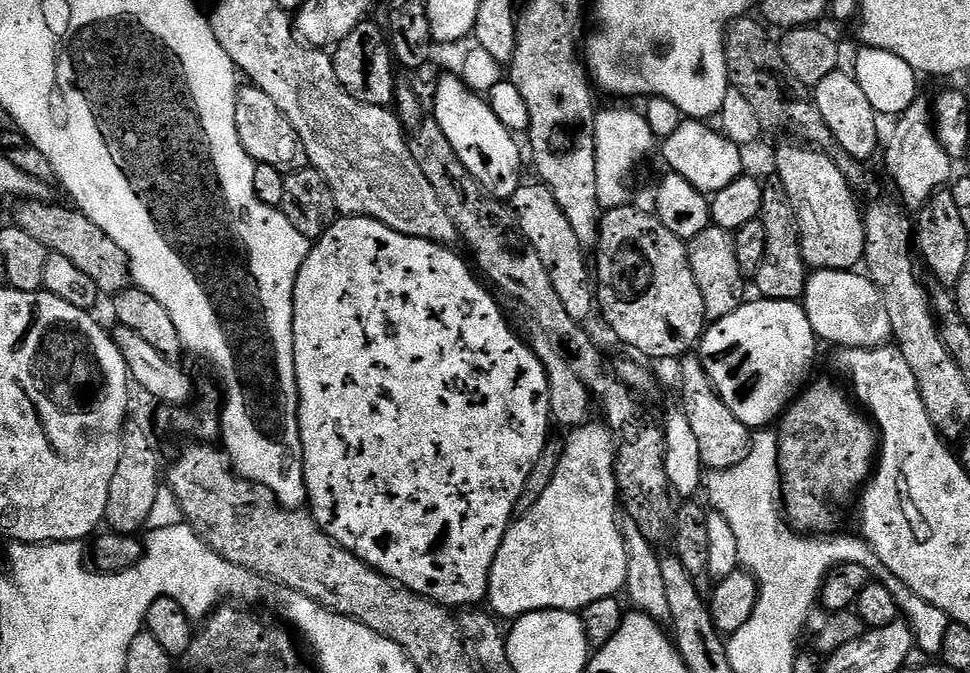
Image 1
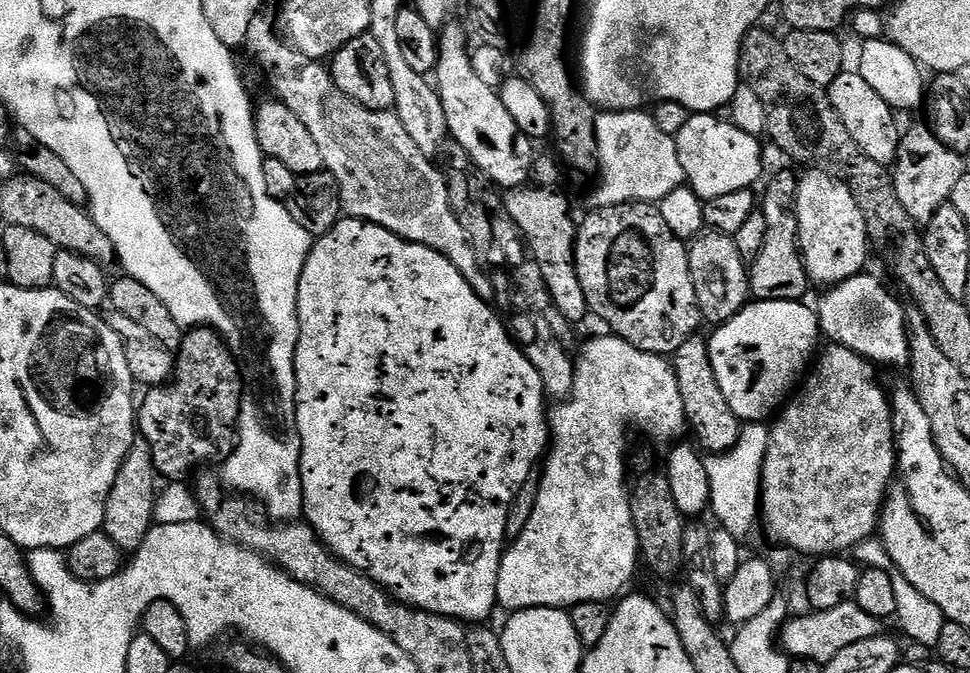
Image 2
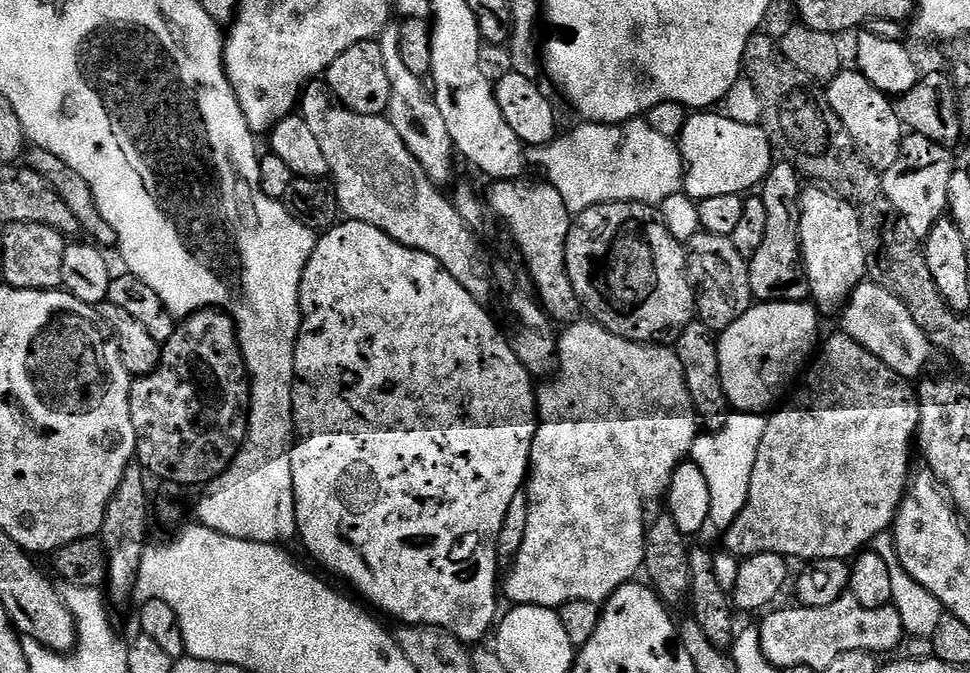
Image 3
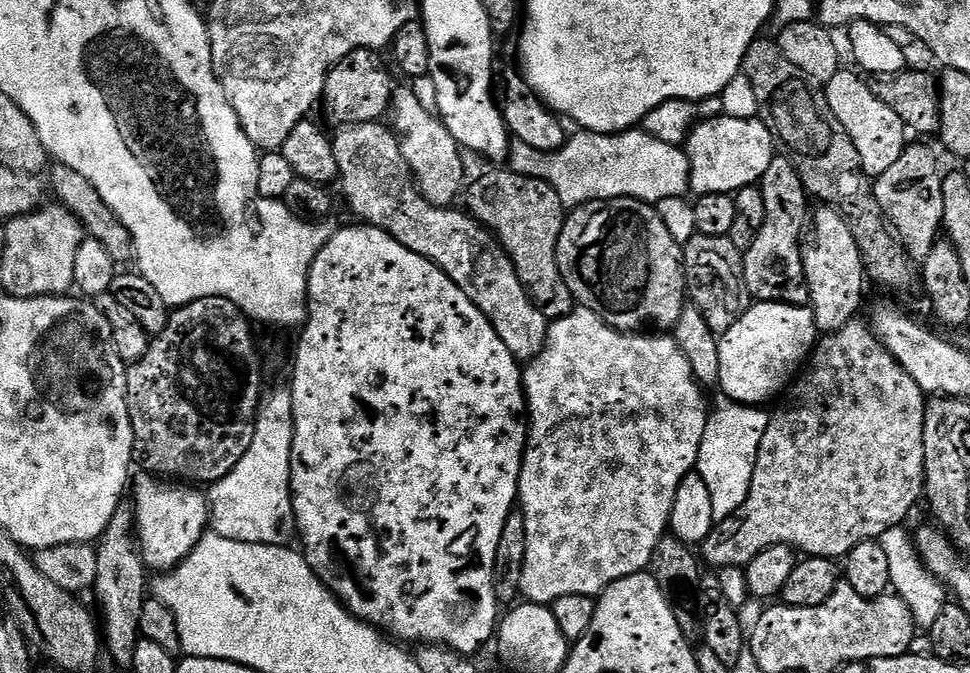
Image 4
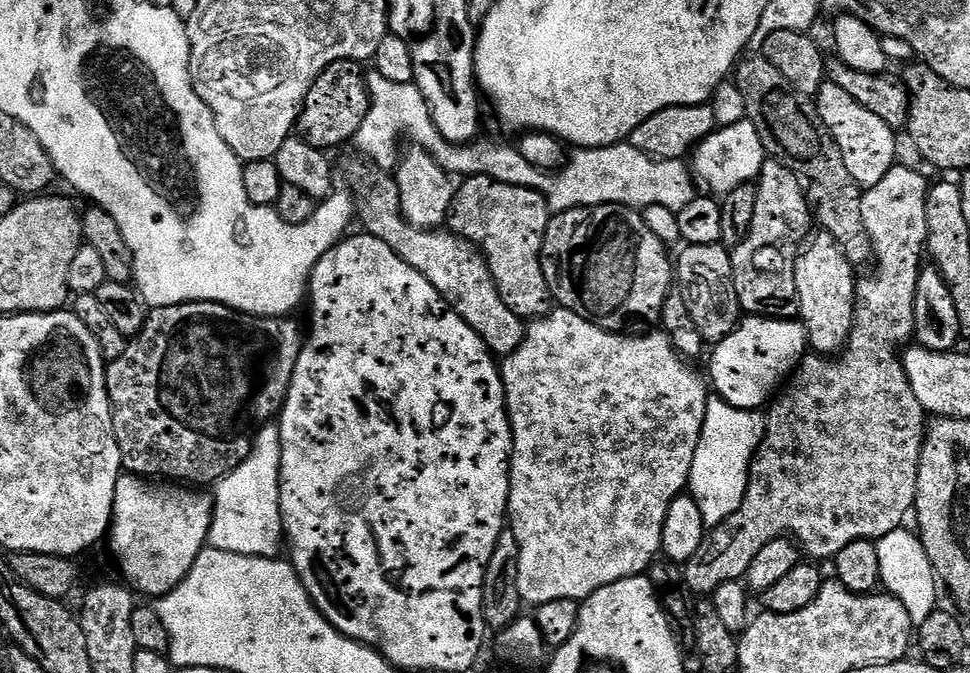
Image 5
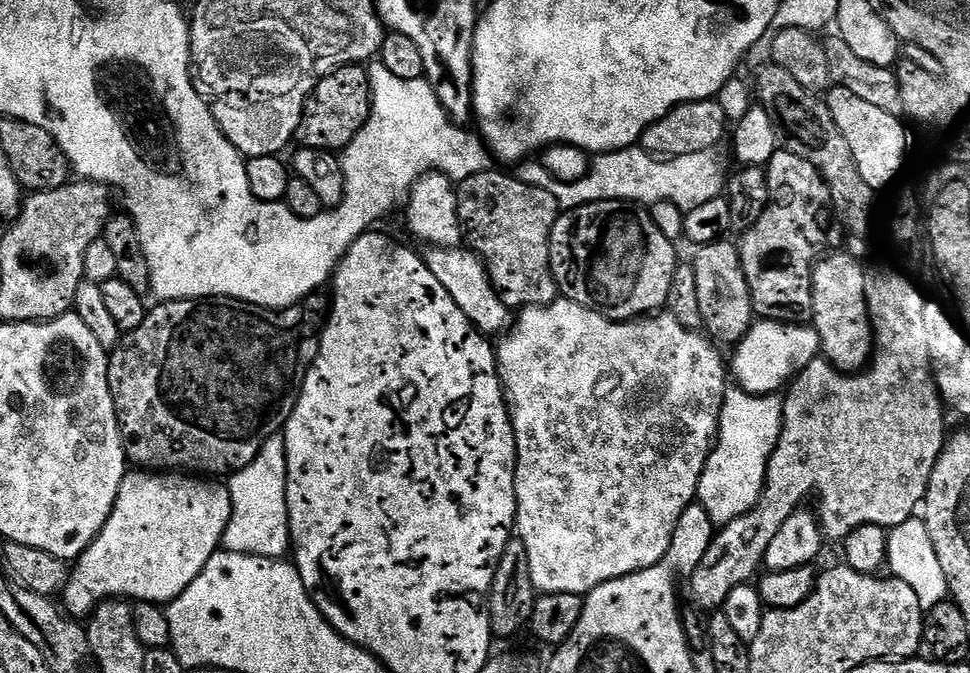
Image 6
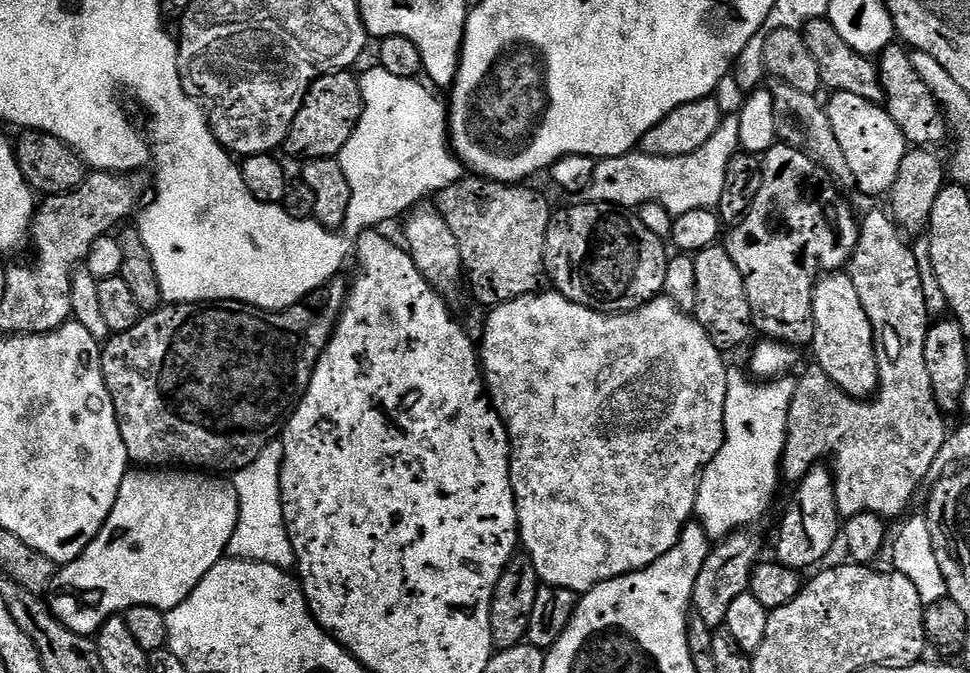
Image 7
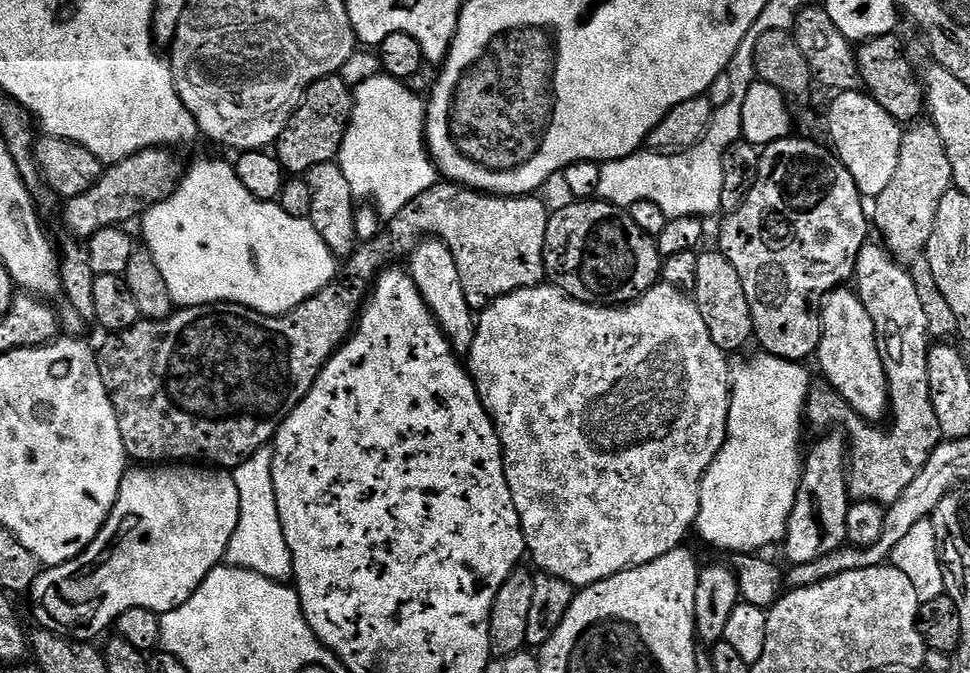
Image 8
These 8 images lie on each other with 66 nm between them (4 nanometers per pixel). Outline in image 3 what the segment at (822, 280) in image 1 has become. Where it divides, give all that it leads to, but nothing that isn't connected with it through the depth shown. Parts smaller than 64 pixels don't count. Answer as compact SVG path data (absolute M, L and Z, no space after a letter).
M871 282L858 285L848 297L843 305L844 328L843 335L849 336L854 342L858 342L874 358L886 362L890 370L894 370L905 380L915 381L915 376L925 375L924 367L928 364L928 359L934 356L932 343L928 341L928 336L918 330L918 322L910 318L910 310L890 294L890 290L882 290L882 286Z

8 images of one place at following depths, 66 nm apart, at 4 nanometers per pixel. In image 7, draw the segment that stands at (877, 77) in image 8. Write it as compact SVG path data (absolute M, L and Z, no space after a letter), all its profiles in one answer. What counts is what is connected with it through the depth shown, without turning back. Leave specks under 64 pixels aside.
M892 43L878 57L878 73L880 85L884 91L883 103L886 105L890 118L898 122L898 130L908 139L909 145L917 148L928 148L940 144L950 136L950 129L944 114L944 109L934 98L930 86L918 78L918 70L908 57L909 49L899 43Z

